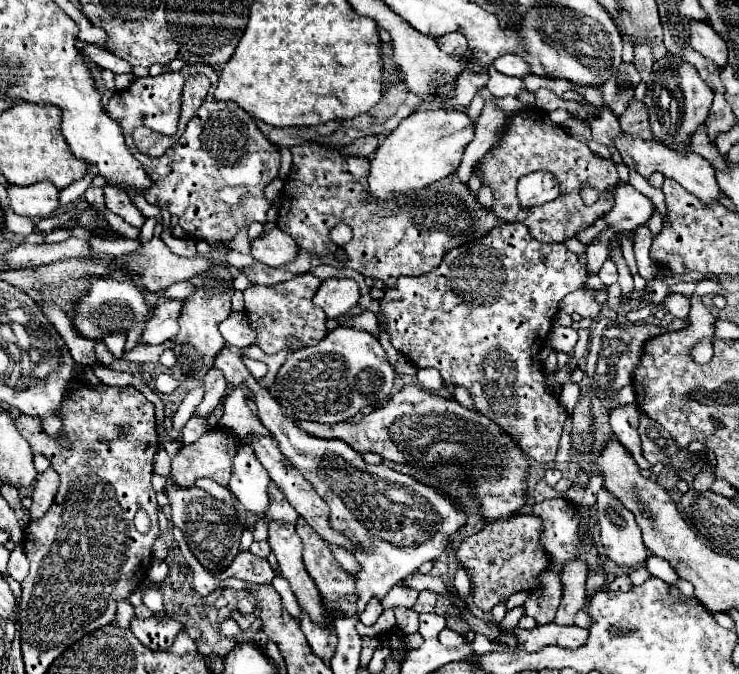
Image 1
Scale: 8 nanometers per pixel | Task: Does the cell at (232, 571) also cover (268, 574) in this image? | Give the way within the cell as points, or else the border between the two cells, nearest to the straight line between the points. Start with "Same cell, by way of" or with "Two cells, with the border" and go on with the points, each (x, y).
Same cell, by way of (261, 578)

